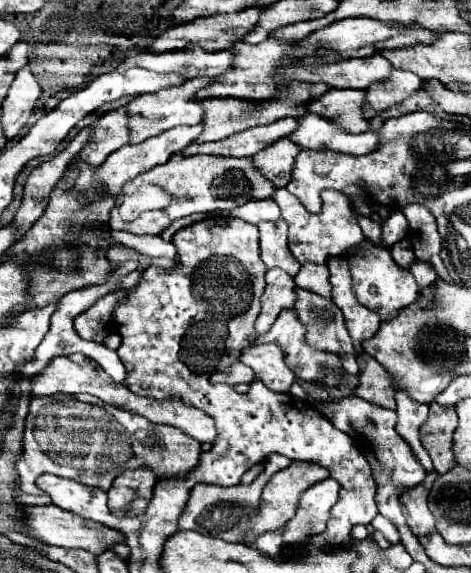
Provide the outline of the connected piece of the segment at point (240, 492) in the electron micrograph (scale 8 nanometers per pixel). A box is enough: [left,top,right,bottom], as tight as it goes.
[177,455,291,543]

